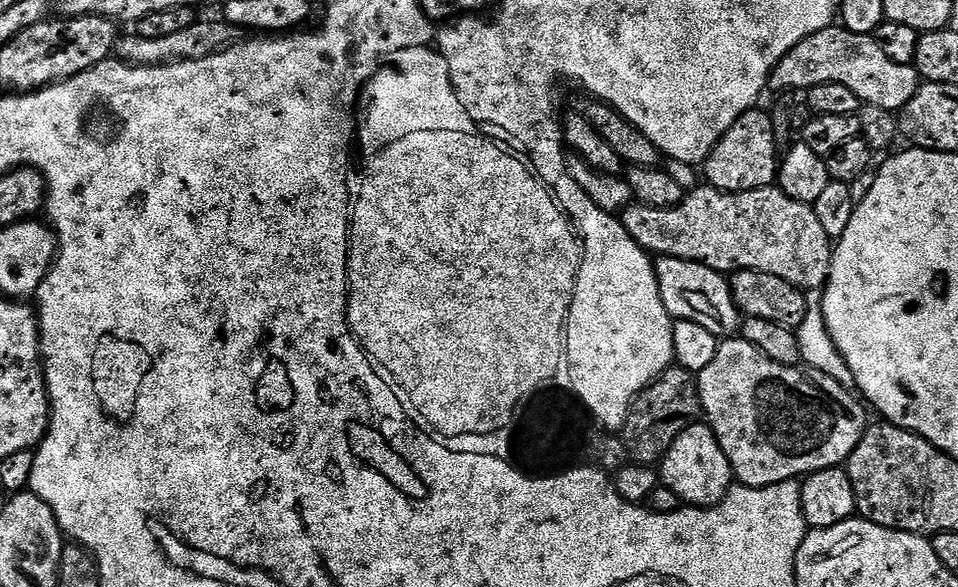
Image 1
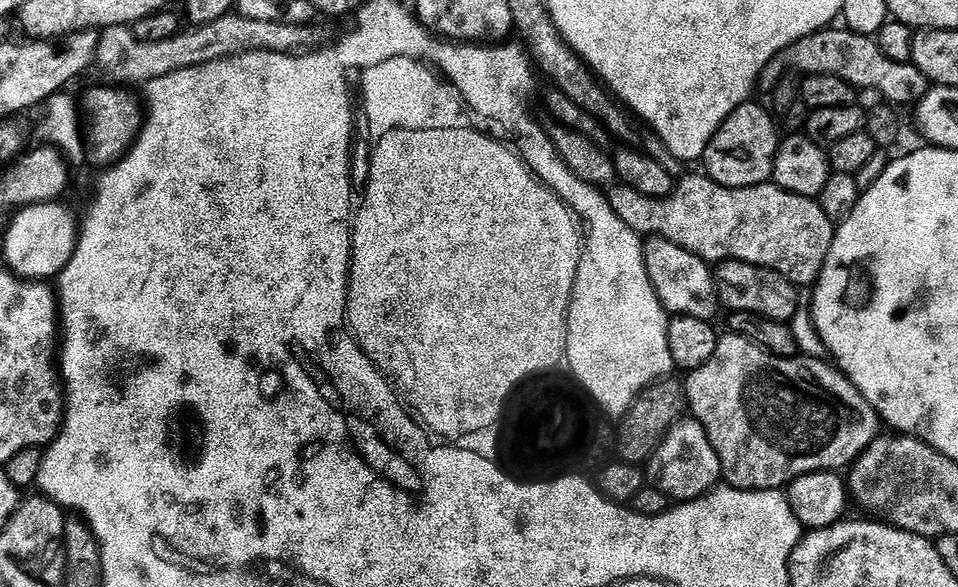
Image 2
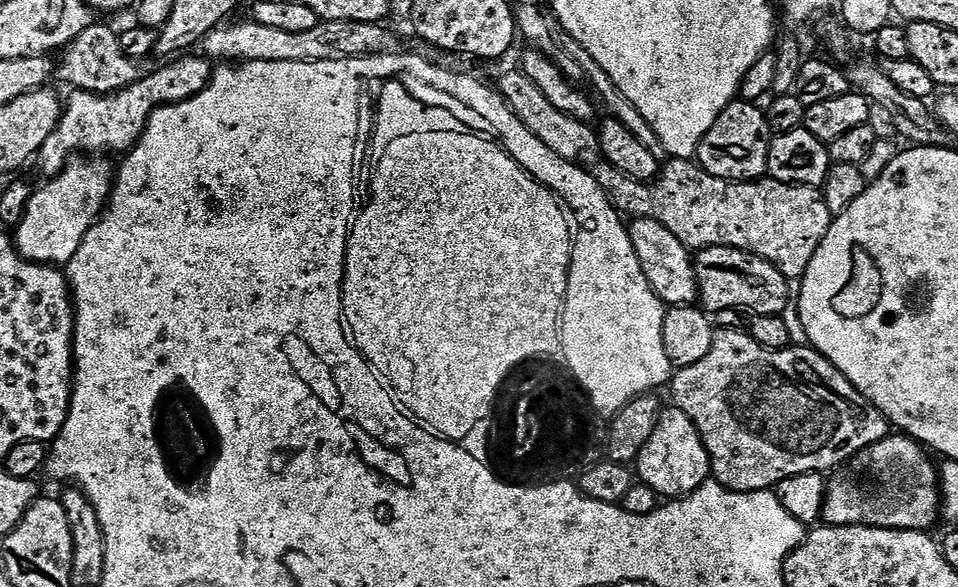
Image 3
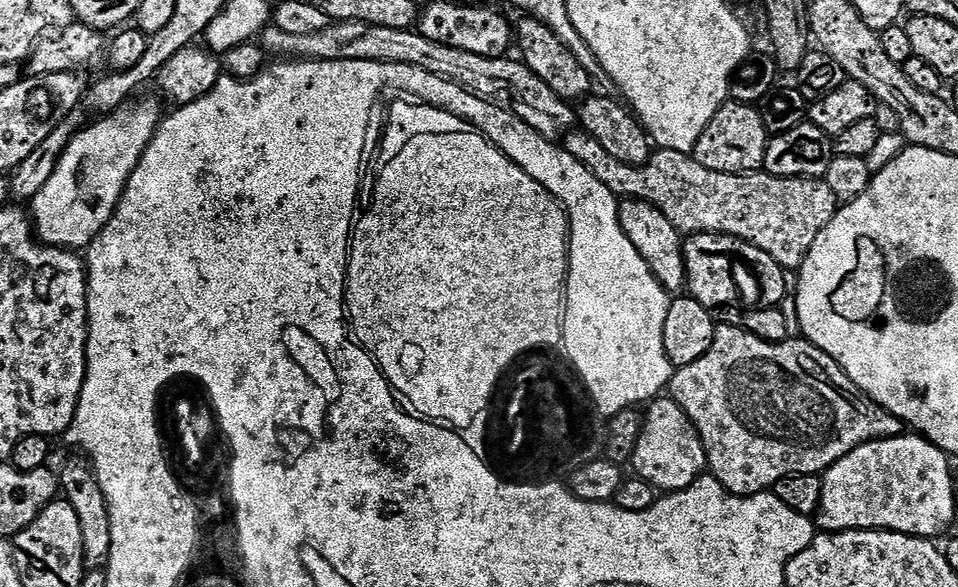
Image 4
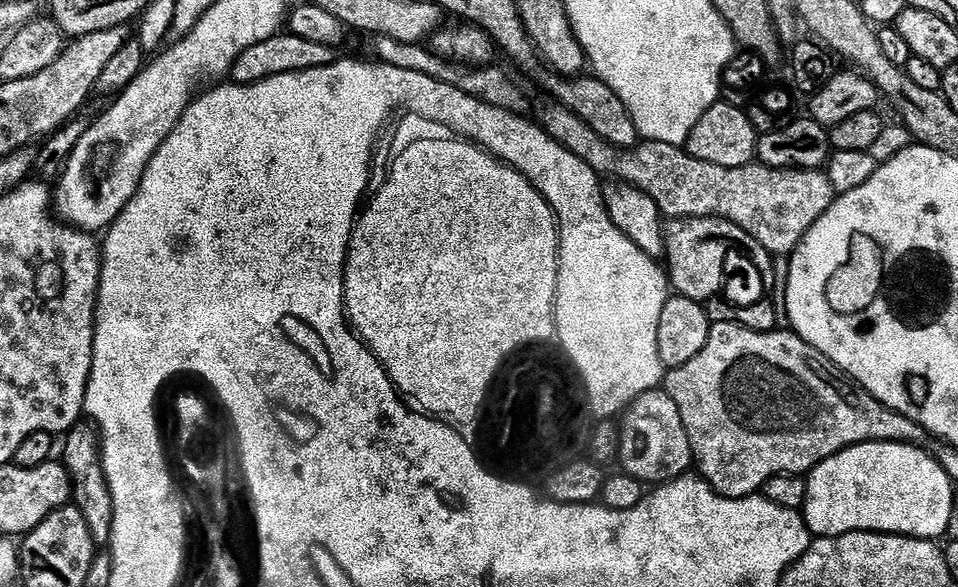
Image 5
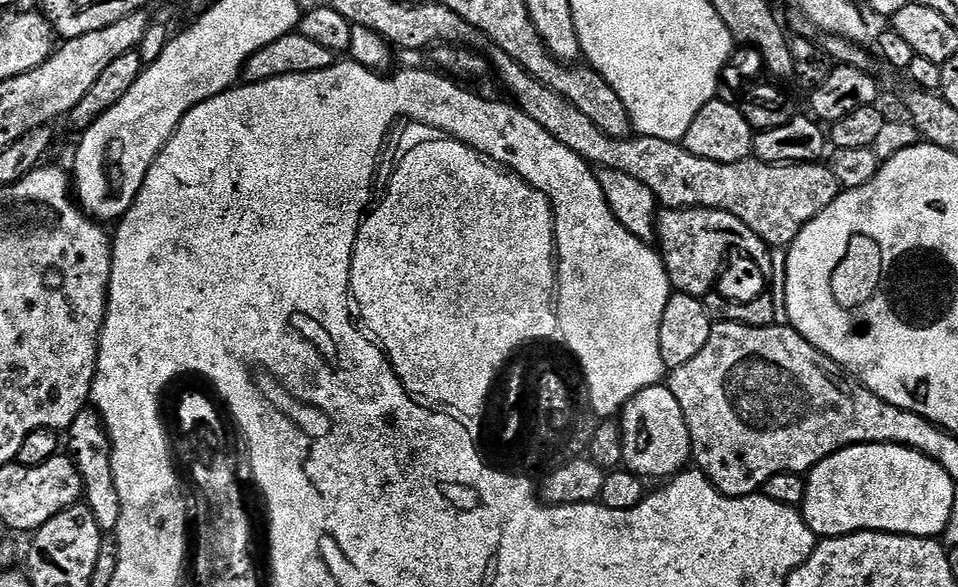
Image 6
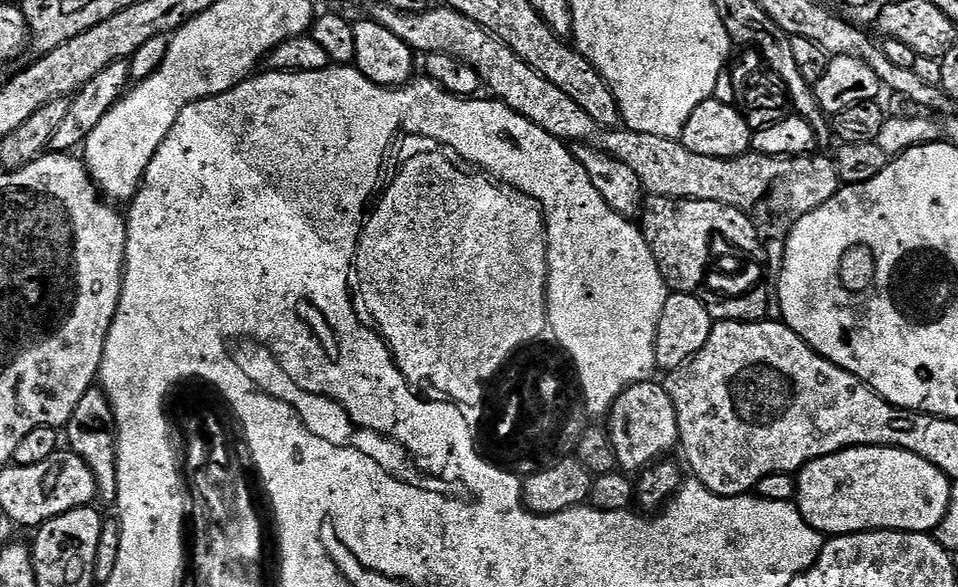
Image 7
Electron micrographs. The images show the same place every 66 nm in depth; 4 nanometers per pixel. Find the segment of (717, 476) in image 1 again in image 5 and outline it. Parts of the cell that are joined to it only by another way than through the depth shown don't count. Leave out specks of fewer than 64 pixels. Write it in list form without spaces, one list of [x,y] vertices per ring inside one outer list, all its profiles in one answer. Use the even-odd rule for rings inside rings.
[[[653,390],[642,394],[623,413],[620,434],[620,455],[623,471],[644,481],[648,486],[664,486],[685,475],[693,467],[692,447],[682,426],[682,414],[678,402],[663,390]]]

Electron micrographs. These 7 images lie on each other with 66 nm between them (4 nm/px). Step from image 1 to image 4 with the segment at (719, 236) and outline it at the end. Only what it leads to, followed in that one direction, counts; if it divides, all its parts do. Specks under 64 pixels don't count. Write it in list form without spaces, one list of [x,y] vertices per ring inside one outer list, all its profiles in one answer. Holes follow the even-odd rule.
[[[583,130],[564,133],[562,147],[598,182],[604,191],[616,198],[635,198],[652,204],[681,234],[716,232],[719,236],[735,236],[745,244],[758,246],[785,270],[799,269],[804,255],[814,246],[814,238],[834,218],[838,202],[830,194],[823,179],[799,180],[771,176],[766,171],[750,172],[743,176],[706,170],[686,153],[661,148],[642,166],[631,168],[610,154]]]

